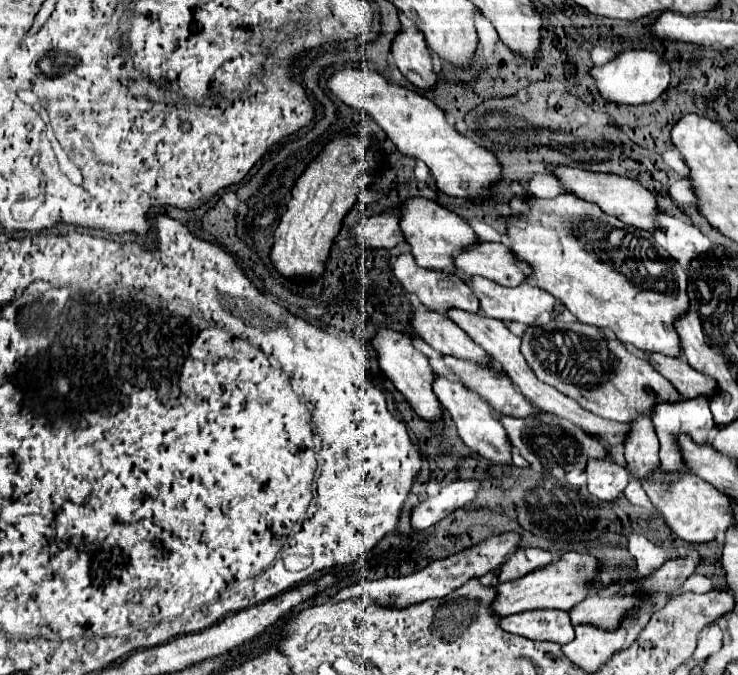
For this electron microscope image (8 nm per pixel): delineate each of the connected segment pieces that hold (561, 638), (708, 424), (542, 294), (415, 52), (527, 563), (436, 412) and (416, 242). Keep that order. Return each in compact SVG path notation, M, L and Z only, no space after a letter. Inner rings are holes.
M526 610L500 618L500 626L506 632L526 636L530 640L550 640L558 644L568 644L574 640L574 628L568 612L564 610Z
M692 398L692 400L680 400L680 402L666 402L656 406L656 410L652 410L652 422L660 440L660 468L670 472L670 470L684 470L684 462L682 456L674 444L674 436L680 432L692 434L692 438L696 442L706 442L708 440L708 432L714 426L712 420L712 412L710 412L710 402L708 398Z
M470 276L468 286L476 294L476 298L480 300L480 314L490 316L490 318L498 318L498 320L516 320L516 322L522 322L526 326L534 324L536 316L540 316L542 312L552 312L554 302L556 302L556 298L552 294L548 294L542 288L530 286L528 282L524 282L516 288L508 288L508 286L500 286L496 282L480 278L480 276Z
M402 26L392 40L392 62L418 88L436 84L432 58L426 52L424 34L416 26Z
M518 548L516 552L512 552L504 564L500 566L500 574L498 580L500 582L510 582L516 580L540 566L546 566L554 560L554 556L548 550L540 550L540 548Z
M380 328L374 338L372 338L372 348L378 354L378 364L380 370L392 380L392 384L404 394L404 398L410 402L410 406L414 408L414 412L418 416L422 416L424 420L430 422L438 422L440 420L440 402L436 398L436 394L432 392L432 380L434 380L434 372L430 368L430 362L424 354L416 352L416 348L412 346L410 338L402 332L390 330L390 328Z
M422 196L408 198L398 206L398 212L404 240L408 242L416 264L422 268L440 268L446 272L454 272L454 256L468 244L476 242L476 234L468 226L468 222L434 200L426 200Z

